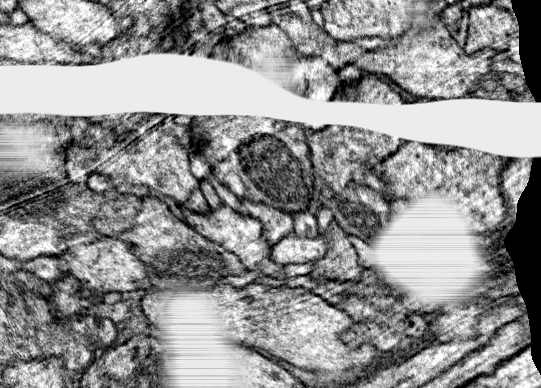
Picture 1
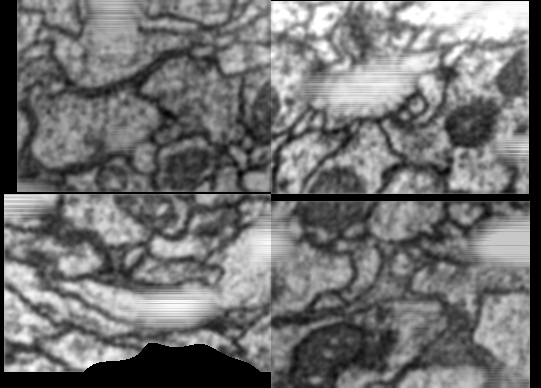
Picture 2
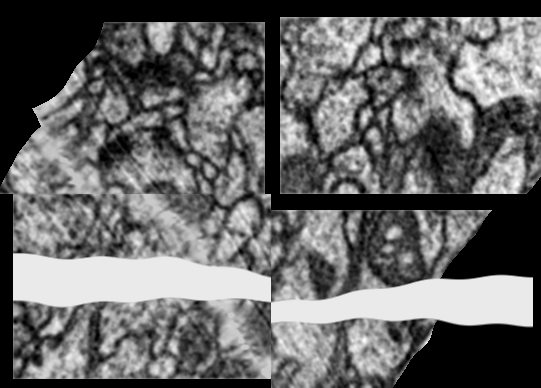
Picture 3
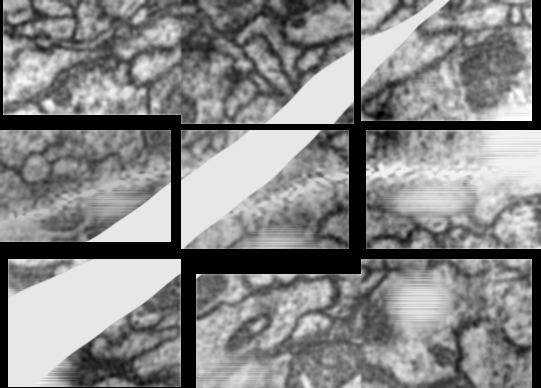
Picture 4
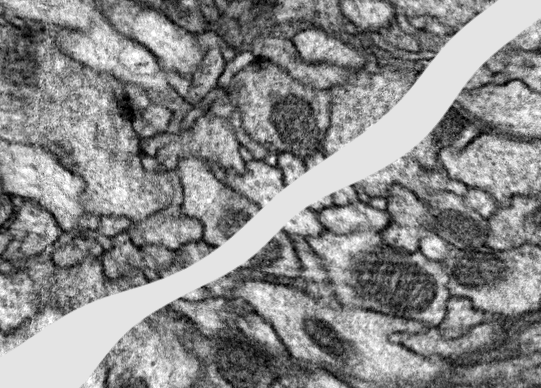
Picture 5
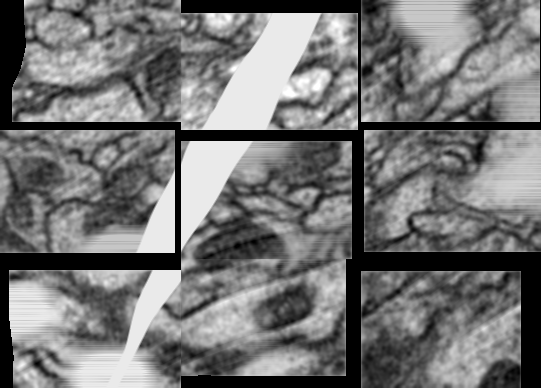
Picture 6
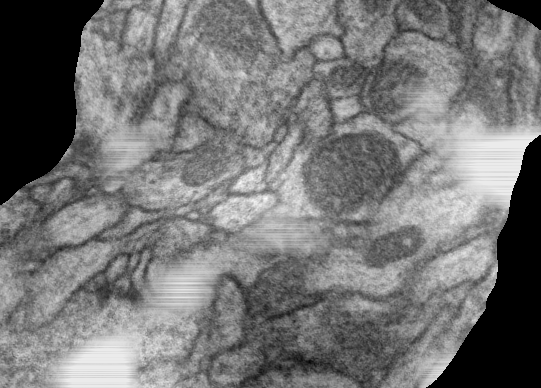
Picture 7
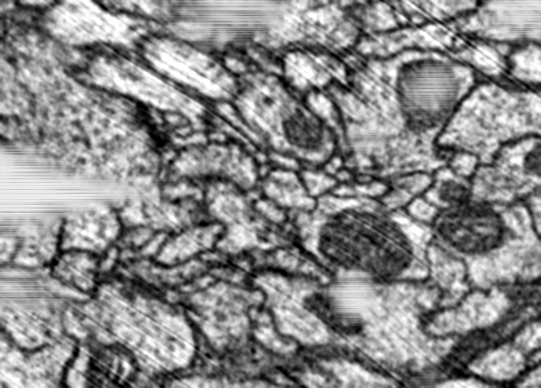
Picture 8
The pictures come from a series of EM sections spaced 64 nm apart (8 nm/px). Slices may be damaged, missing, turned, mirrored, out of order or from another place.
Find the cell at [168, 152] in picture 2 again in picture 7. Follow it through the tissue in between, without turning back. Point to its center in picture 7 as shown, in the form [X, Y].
[342, 78]

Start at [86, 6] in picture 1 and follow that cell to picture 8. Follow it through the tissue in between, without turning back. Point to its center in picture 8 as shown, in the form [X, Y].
[188, 67]

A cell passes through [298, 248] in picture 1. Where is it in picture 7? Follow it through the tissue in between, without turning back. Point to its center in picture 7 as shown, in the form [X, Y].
[279, 161]

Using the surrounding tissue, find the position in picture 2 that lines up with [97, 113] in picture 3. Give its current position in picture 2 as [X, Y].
[313, 5]

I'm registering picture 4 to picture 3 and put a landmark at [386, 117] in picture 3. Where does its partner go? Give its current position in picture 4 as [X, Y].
[386, 273]

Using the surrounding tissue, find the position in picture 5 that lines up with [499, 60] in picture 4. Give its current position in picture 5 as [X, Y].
[5, 52]

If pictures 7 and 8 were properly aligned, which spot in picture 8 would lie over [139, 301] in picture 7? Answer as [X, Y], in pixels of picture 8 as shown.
[156, 155]

